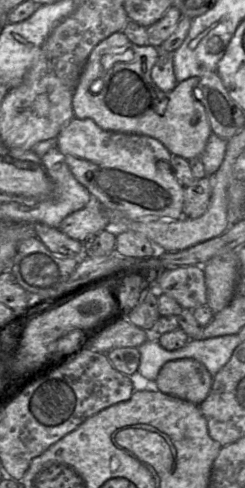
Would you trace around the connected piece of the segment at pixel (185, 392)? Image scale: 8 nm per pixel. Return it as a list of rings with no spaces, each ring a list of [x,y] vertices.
[[[183,358],[166,362],[155,382],[162,393],[200,405],[209,394],[212,381],[213,376],[201,362]]]

